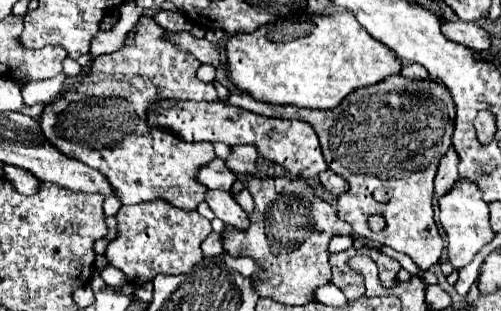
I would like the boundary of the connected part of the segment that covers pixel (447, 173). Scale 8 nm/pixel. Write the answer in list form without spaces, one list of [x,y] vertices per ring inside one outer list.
[[[450,146],[450,150],[442,156],[438,164],[438,172],[434,178],[434,196],[436,198],[444,196],[452,188],[456,178],[458,178],[458,156],[456,150]]]

